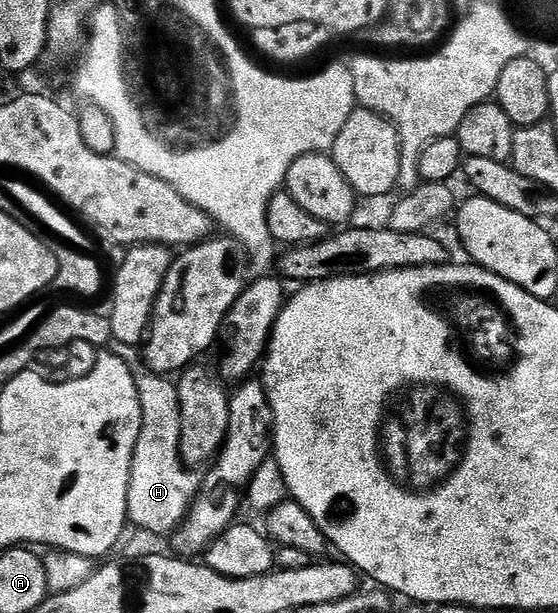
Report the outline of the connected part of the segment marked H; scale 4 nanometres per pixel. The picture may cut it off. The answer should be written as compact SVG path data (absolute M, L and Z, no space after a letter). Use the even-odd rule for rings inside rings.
M146 369L136 374L135 384L143 410L143 424L133 449L133 465L129 473L128 522L133 527L167 537L179 527L195 502L201 479L179 456L181 409L178 386L168 376L156 375Z

